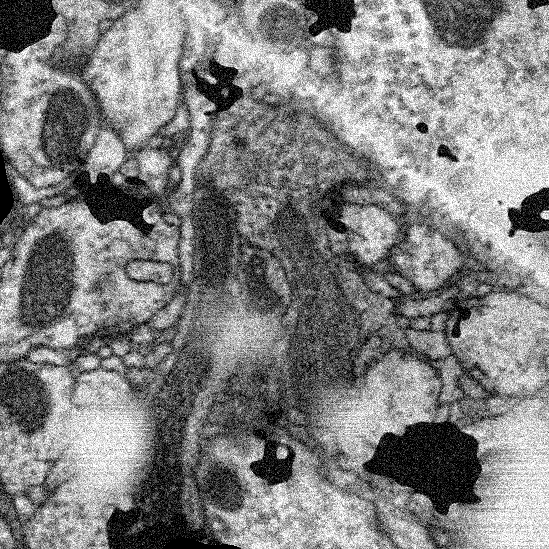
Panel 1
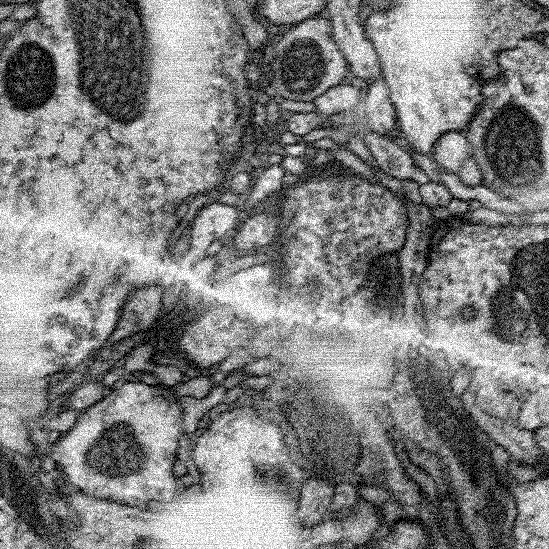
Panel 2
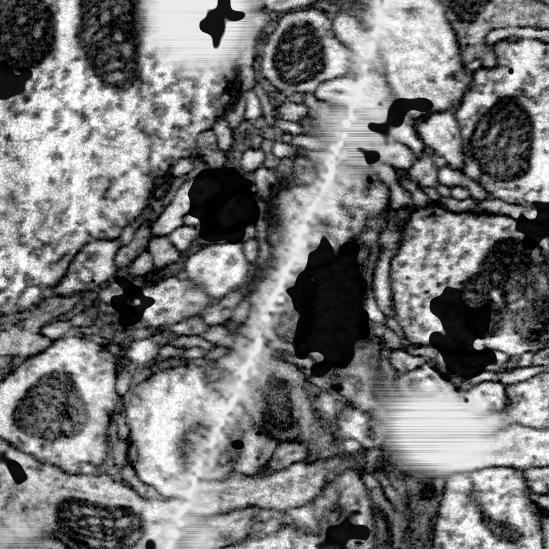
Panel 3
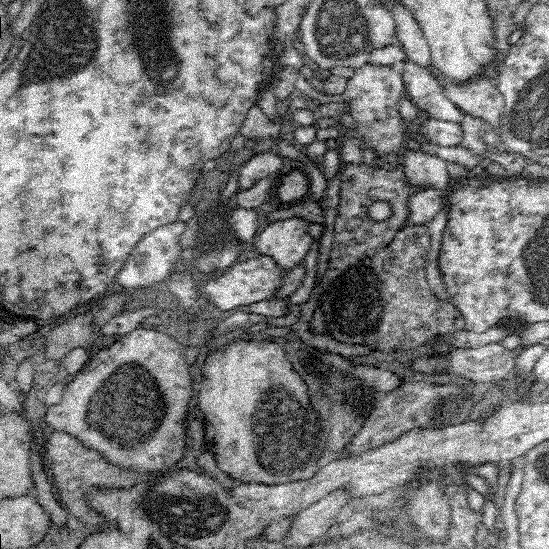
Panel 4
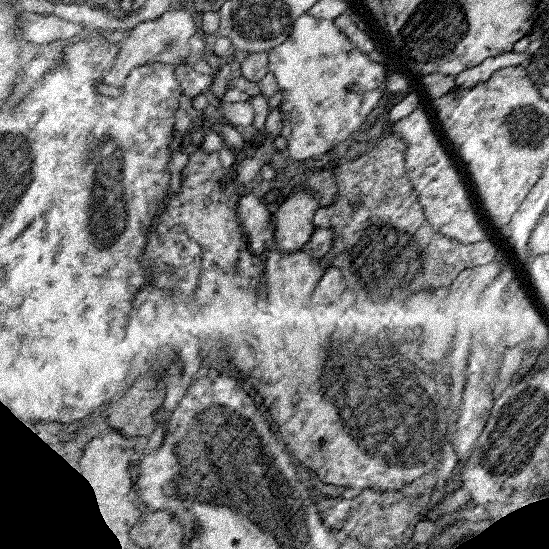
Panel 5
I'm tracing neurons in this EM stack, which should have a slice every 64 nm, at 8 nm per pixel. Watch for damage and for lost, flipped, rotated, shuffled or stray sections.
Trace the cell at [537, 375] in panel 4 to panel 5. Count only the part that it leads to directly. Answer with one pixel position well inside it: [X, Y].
[548, 236]

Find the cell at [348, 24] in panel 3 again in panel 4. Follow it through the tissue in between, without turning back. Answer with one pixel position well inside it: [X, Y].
[410, 37]

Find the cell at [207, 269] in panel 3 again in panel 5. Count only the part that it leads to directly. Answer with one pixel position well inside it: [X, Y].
[294, 225]

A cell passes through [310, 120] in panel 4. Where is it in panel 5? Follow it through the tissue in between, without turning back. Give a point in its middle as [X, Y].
[241, 114]

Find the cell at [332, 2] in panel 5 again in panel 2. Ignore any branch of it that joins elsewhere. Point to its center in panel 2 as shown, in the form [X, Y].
[344, 98]

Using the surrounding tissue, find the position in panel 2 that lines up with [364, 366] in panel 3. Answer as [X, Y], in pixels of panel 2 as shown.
[418, 391]

